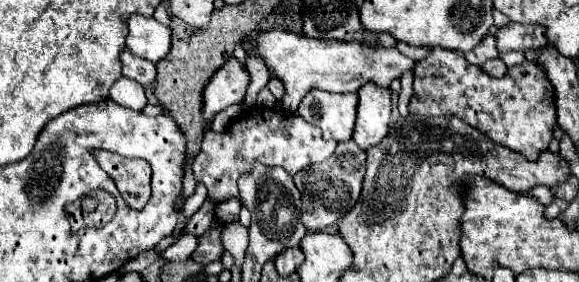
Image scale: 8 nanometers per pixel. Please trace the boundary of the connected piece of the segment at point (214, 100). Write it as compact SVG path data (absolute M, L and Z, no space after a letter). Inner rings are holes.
M231 57L225 61L225 65L209 79L209 83L205 85L203 91L203 131L209 129L211 119L223 111L225 107L233 105L233 103L241 103L245 97L249 85L249 73L245 67L241 67L241 63Z

